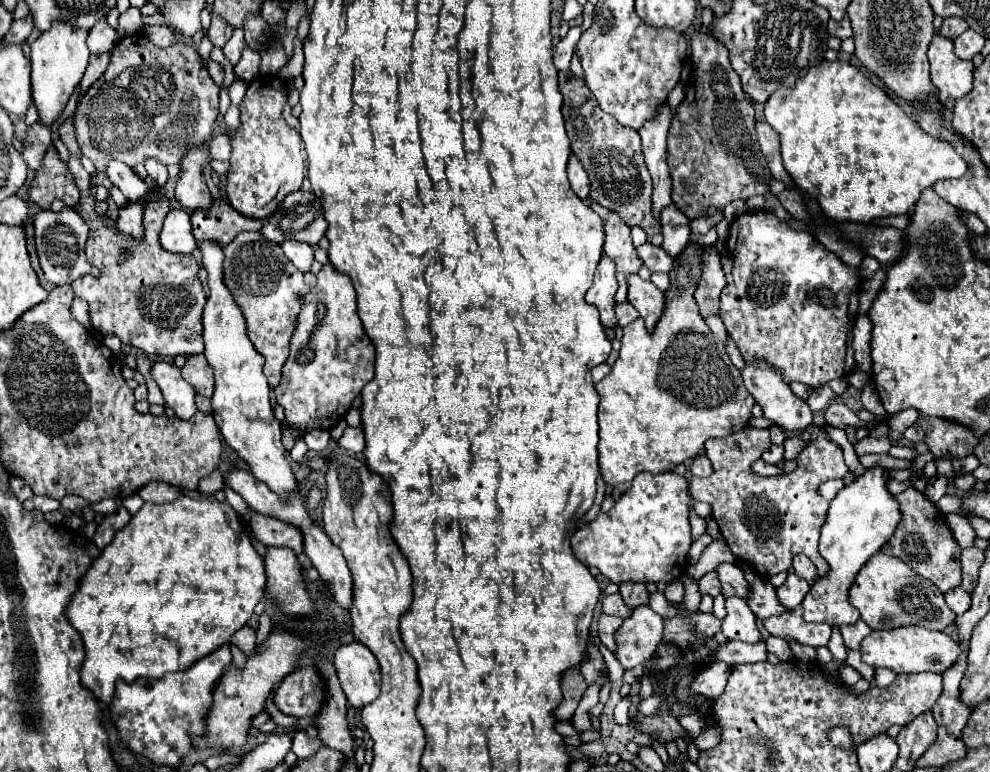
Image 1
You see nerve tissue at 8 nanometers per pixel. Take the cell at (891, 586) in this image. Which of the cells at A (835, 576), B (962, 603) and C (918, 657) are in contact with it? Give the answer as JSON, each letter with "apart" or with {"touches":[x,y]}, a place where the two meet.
{"A":{"touches":[854,579]},"B":{"touches":[948,605]},"C":{"touches":[909,624]}}

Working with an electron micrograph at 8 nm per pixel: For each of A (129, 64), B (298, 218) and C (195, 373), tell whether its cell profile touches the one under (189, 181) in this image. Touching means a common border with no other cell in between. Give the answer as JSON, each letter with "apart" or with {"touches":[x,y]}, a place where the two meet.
{"A":{"touches":[189,150]},"B":"apart","C":"apart"}

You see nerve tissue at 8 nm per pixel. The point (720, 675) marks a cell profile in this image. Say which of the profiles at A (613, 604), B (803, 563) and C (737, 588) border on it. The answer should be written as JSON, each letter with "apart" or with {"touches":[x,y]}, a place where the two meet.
{"A":"apart","B":"apart","C":"apart"}

